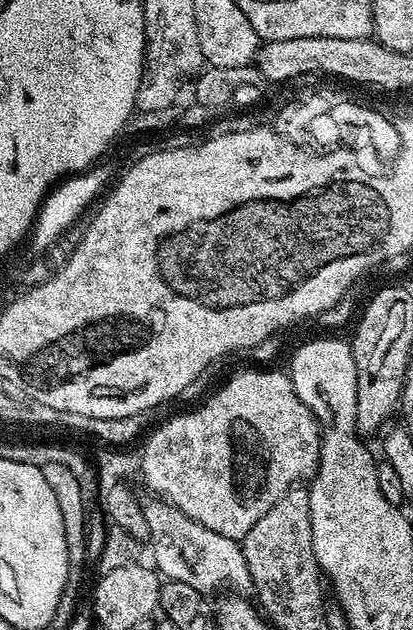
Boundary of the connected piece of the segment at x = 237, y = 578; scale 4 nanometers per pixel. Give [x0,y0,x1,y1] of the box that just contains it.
[142,503,251,594]

